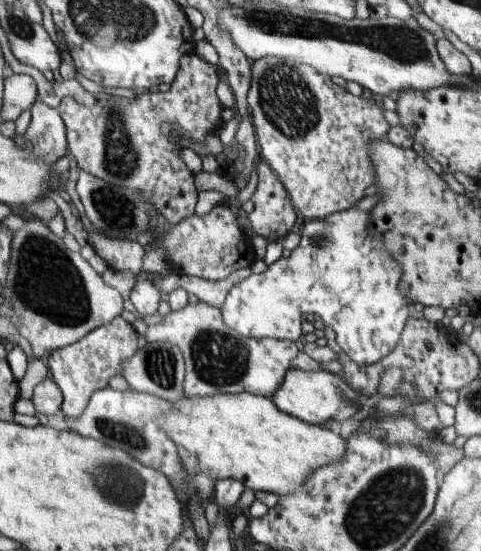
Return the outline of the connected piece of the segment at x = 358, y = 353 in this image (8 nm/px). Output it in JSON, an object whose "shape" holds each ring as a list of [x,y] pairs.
{"shape":[[[356,208],[328,214],[320,220],[316,218],[308,222],[302,228],[300,244],[290,252],[288,258],[280,258],[278,262],[268,264],[262,274],[250,274],[228,292],[220,308],[224,324],[246,338],[278,338],[296,342],[302,336],[300,326],[306,314],[316,314],[318,320],[324,322],[326,330],[334,330],[336,342],[356,366],[378,364],[380,358],[388,356],[396,348],[404,324],[408,320],[410,302],[398,290],[404,270],[400,268],[396,258],[392,258],[392,254],[386,250],[384,242],[368,234],[368,222],[370,214],[366,210]]]}

